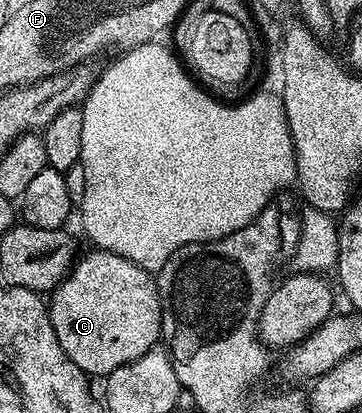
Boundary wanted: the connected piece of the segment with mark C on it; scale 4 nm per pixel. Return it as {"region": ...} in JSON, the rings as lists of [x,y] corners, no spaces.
{"region":[[[92,252],[78,256],[68,275],[52,290],[47,308],[67,359],[87,375],[101,379],[115,367],[139,359],[162,340],[161,300],[154,274],[114,253]]]}

